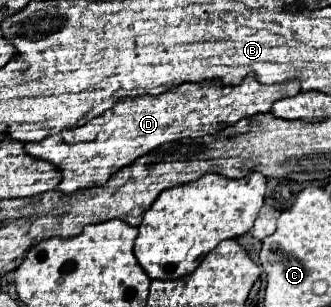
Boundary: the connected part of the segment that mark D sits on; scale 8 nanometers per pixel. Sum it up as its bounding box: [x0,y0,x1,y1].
[25,76,299,194]

